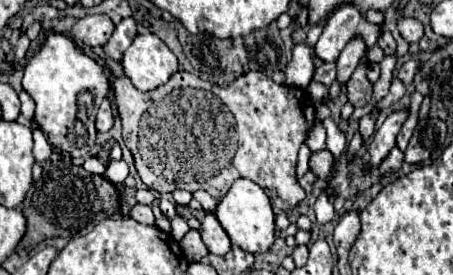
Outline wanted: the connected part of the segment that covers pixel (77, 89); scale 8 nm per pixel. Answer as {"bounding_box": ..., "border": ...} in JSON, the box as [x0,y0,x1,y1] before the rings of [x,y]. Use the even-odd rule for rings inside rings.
{"bounding_box":[23,33,109,159],"border":[[[51,33],[41,51],[25,65],[23,89],[33,97],[37,105],[33,119],[39,123],[51,145],[79,159],[91,155],[97,137],[95,115],[109,93],[105,73],[91,57],[81,53],[69,37]]]}

